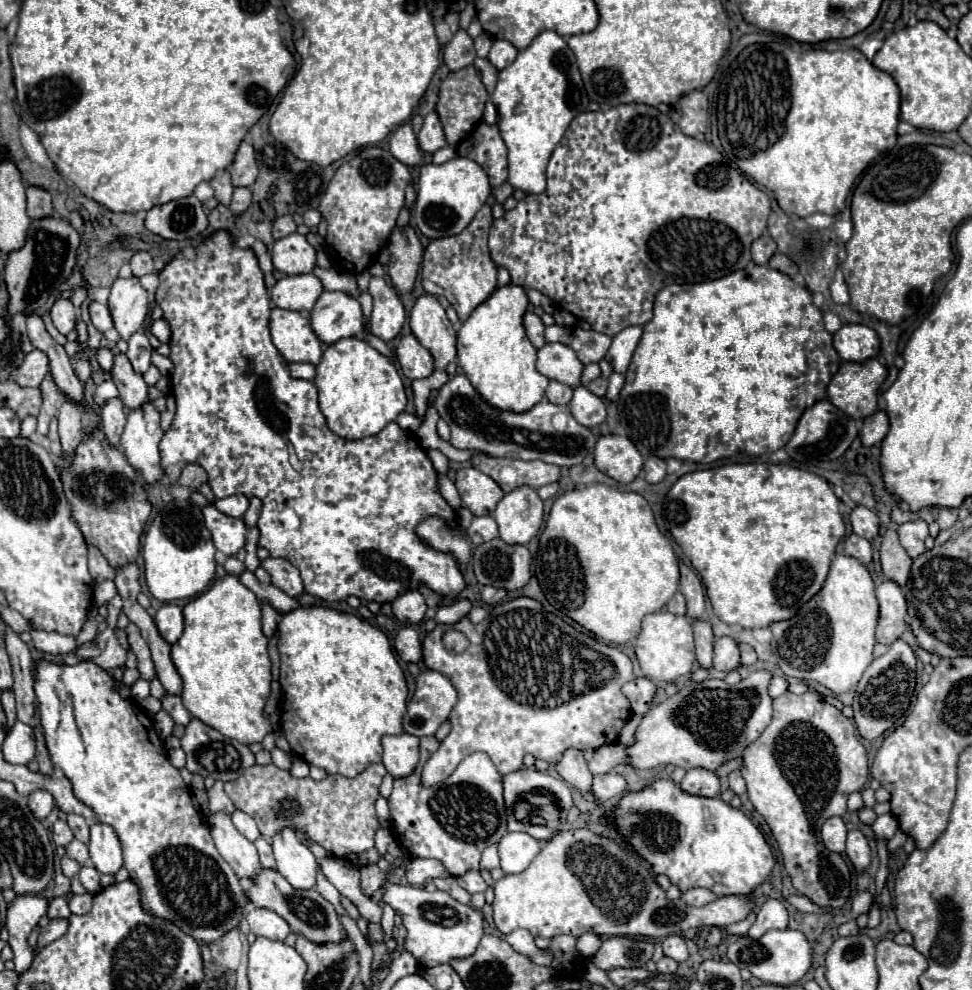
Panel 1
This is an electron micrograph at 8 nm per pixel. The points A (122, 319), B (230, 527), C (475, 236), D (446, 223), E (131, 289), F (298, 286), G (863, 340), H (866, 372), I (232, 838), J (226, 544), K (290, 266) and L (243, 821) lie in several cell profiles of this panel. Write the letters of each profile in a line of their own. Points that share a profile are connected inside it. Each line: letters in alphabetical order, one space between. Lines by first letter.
A E
B J
C
D
F
G
H
I
K
L

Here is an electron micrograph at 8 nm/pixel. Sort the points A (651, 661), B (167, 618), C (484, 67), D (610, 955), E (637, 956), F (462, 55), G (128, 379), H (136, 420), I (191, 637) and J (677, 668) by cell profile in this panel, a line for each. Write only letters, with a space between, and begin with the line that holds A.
A J
B
C
D E
F
G
H
I

